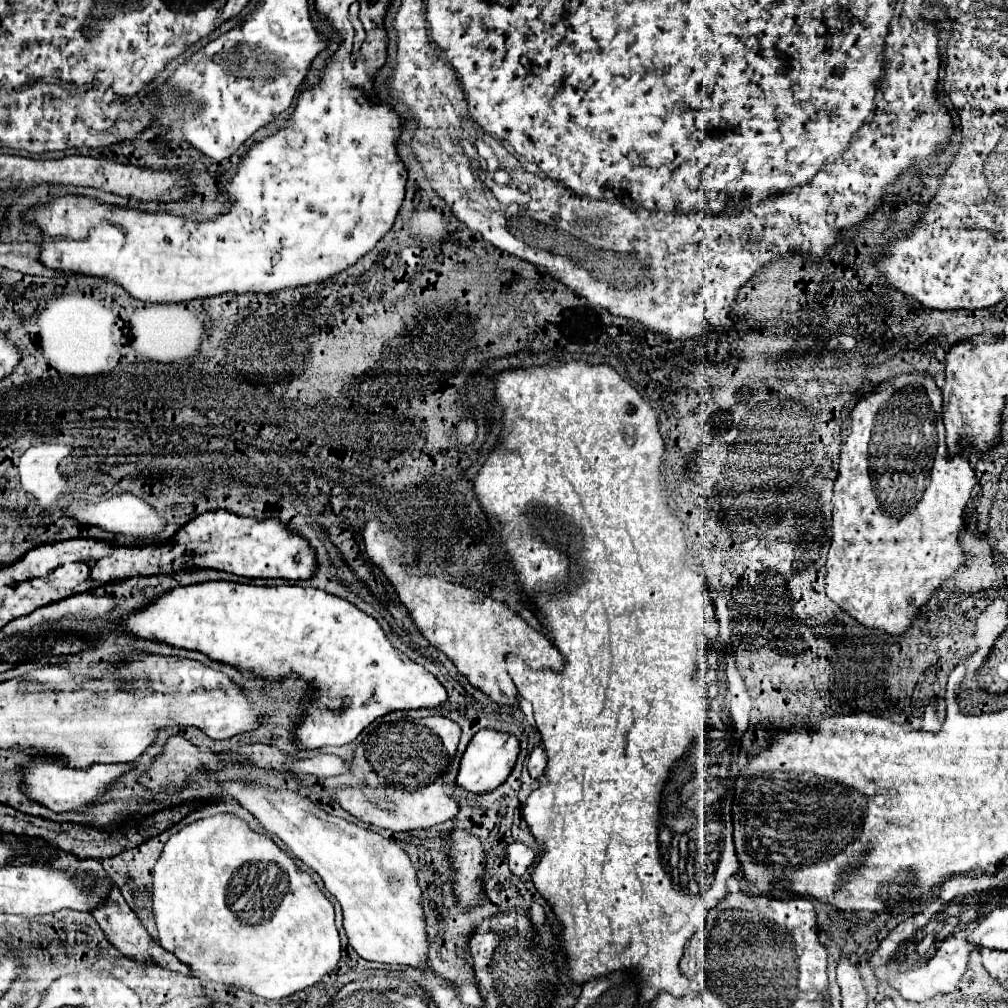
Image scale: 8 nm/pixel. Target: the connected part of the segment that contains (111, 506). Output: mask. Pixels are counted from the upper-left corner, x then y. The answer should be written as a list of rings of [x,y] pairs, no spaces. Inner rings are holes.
[[[128,493],[114,495],[104,501],[96,501],[96,503],[74,499],[74,501],[70,501],[68,515],[78,519],[80,523],[96,525],[96,527],[110,531],[110,533],[122,533],[122,535],[134,535],[134,537],[156,537],[158,533],[164,531],[164,519],[160,515],[156,515],[156,511],[146,501],[142,501],[140,497],[128,495]]]

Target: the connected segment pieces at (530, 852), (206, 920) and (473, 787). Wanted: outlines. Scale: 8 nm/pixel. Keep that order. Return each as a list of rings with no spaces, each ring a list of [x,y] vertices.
[[[510,843],[506,849],[506,861],[514,875],[524,875],[524,871],[534,863],[538,851],[526,847],[524,843]]]
[[[236,815],[194,821],[172,835],[156,863],[152,891],[160,945],[188,965],[192,977],[232,985],[264,999],[282,999],[318,983],[340,961],[332,903],[270,837],[254,833]]]
[[[492,729],[478,731],[472,737],[472,741],[468,743],[468,747],[462,755],[456,783],[462,789],[466,789],[468,793],[478,793],[478,795],[480,793],[490,793],[492,789],[498,789],[508,779],[508,775],[512,773],[518,751],[520,751],[520,745],[518,745],[518,739],[514,735],[492,731]]]

